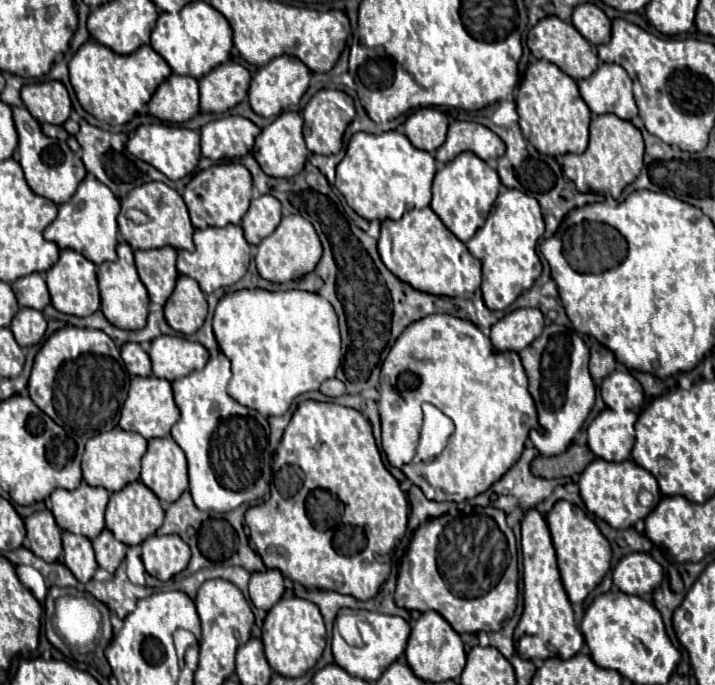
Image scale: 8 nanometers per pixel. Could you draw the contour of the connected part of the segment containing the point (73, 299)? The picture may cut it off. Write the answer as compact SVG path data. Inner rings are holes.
M70 248L60 250L58 262L46 272L46 284L52 296L54 308L64 314L90 316L92 312L100 308L100 294L98 294L98 284L96 284L96 264L92 264L88 258L84 258L76 250L70 250Z

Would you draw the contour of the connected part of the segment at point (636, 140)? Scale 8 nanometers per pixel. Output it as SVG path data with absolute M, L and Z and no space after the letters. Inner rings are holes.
M594 114L590 122L590 144L584 154L566 154L562 168L564 174L576 184L580 192L598 192L618 198L622 190L640 174L644 162L644 140L640 130L614 114Z

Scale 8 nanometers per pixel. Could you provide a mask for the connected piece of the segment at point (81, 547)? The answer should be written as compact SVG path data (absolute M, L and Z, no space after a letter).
M62 530L62 546L64 546L64 564L80 582L88 582L98 568L92 542L86 536Z

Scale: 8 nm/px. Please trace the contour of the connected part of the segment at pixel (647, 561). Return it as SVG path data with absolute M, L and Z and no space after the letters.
M632 552L624 556L614 568L614 584L636 596L648 596L662 582L662 566L646 552Z

